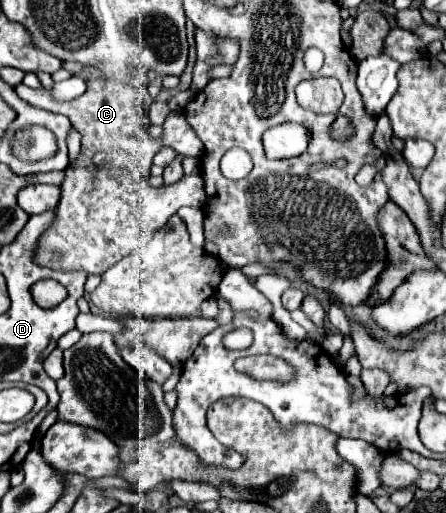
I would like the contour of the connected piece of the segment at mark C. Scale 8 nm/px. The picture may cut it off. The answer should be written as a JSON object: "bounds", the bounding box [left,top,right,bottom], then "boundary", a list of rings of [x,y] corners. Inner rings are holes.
{"bounds":[16,79,206,275],"boundary":[[[92,79],[88,81],[86,93],[70,103],[54,101],[48,89],[30,89],[26,85],[18,85],[16,93],[22,101],[38,109],[50,111],[54,105],[54,113],[66,115],[74,129],[82,135],[80,157],[76,165],[66,169],[66,179],[60,187],[62,199],[56,209],[56,221],[40,237],[36,249],[36,261],[40,265],[62,271],[82,269],[88,275],[104,273],[134,251],[134,243],[138,241],[140,233],[134,231],[132,225],[146,225],[146,233],[150,235],[160,229],[180,207],[204,205],[206,195],[200,174],[184,175],[180,183],[170,187],[150,187],[146,183],[146,177],[150,175],[148,151],[158,151],[158,145],[178,145],[176,139],[182,139],[182,145],[200,145],[202,149],[202,141],[198,135],[194,135],[182,113],[164,111],[164,101],[156,99],[150,105],[150,121],[154,125],[164,123],[162,135],[154,139],[148,135],[136,115],[136,93],[128,81]]]}

